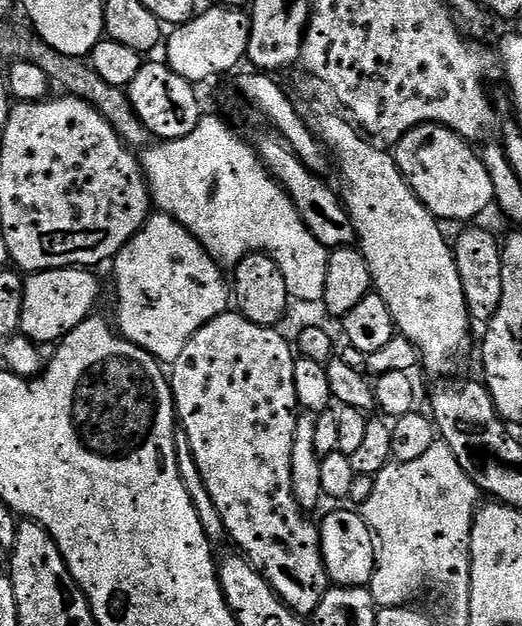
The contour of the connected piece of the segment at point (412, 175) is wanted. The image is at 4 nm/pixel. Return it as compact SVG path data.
M415 126L415 128L413 128L410 132L406 132L406 136L402 136L402 140L400 142L395 143L394 157L396 163L398 164L398 168L402 172L402 176L406 180L406 184L410 184L410 188L416 193L418 200L422 200L424 207L427 208L427 210L429 210L429 212L432 213L437 220L443 220L445 223L448 221L464 222L460 224L468 224L471 223L468 222L471 218L478 217L479 214L487 208L487 206L491 207L494 202L494 175L492 175L491 172L484 167L483 160L480 159L479 156L472 150L475 150L473 143L464 141L464 139L456 135L456 133L448 126Z

